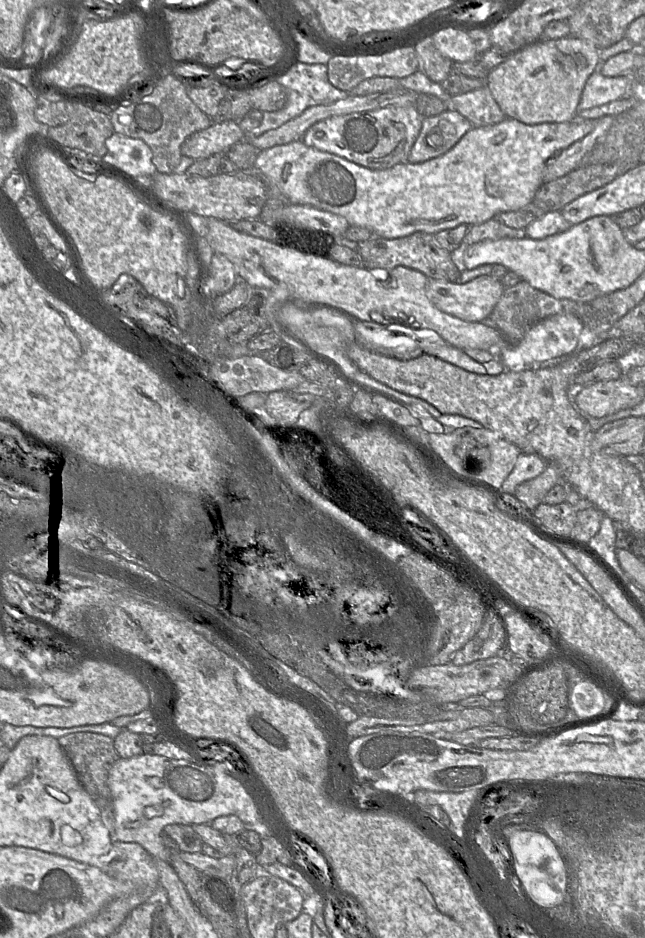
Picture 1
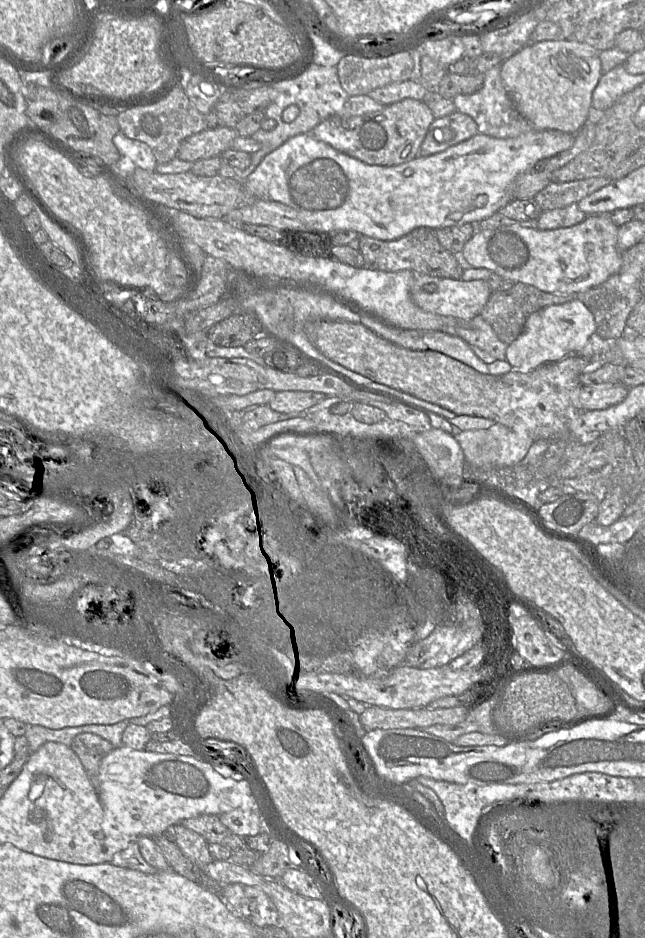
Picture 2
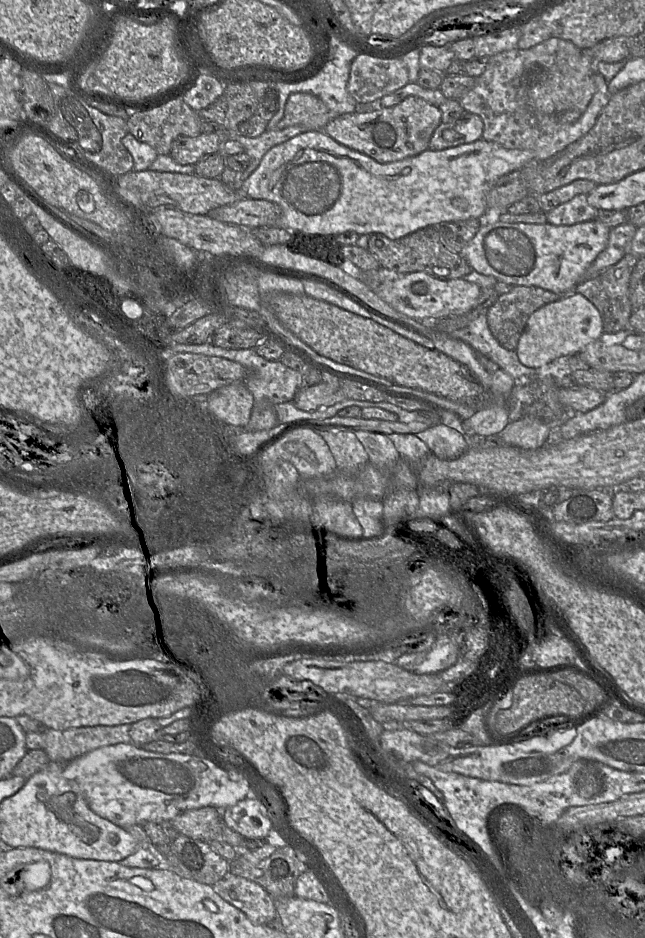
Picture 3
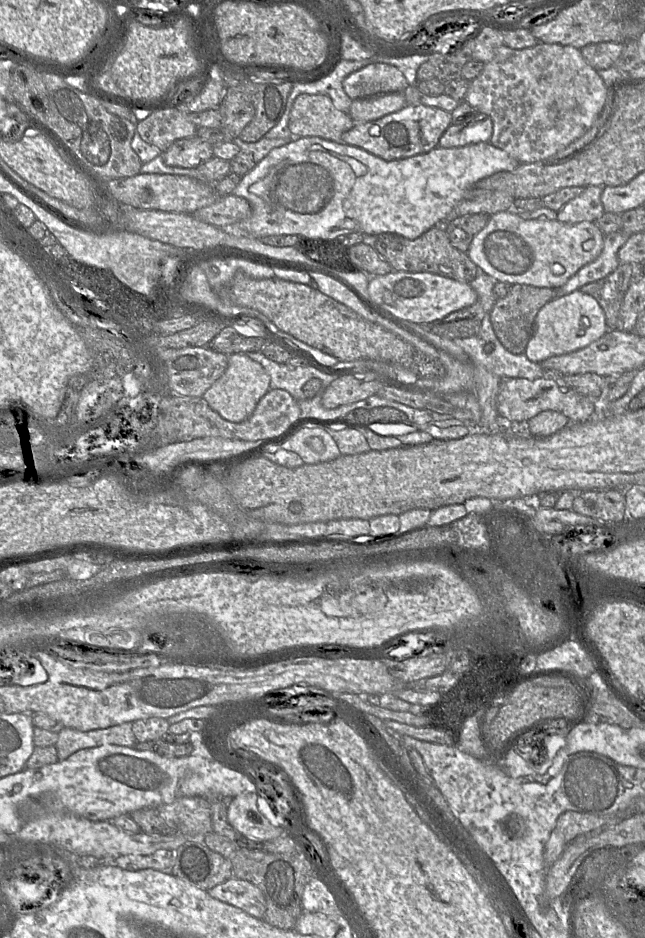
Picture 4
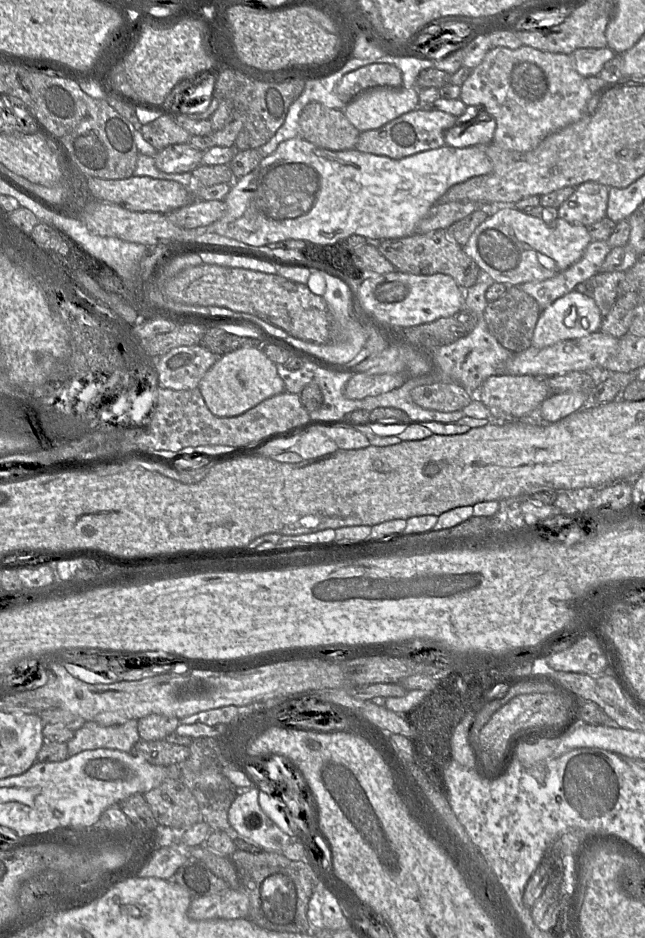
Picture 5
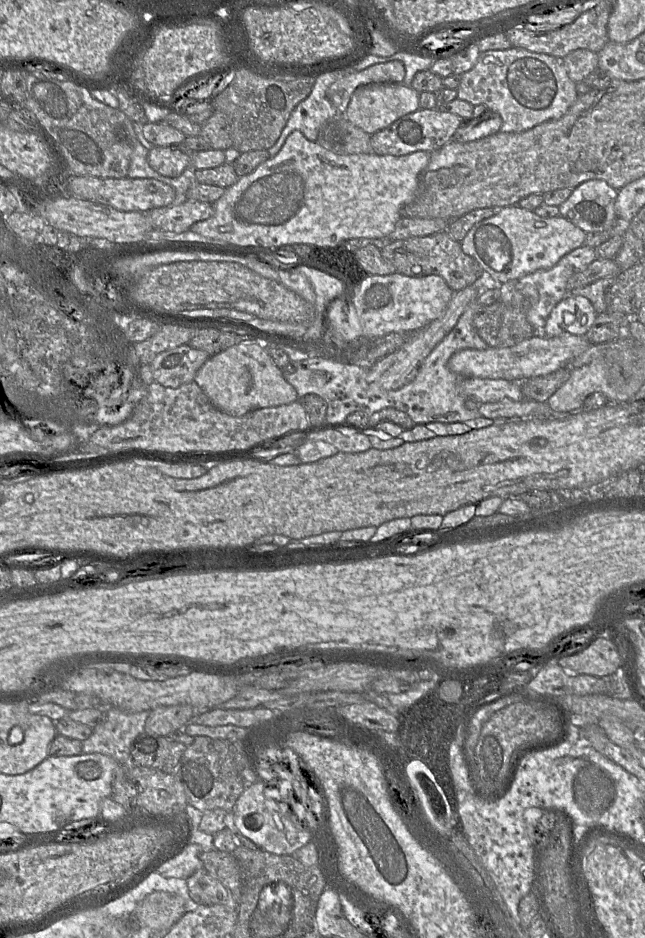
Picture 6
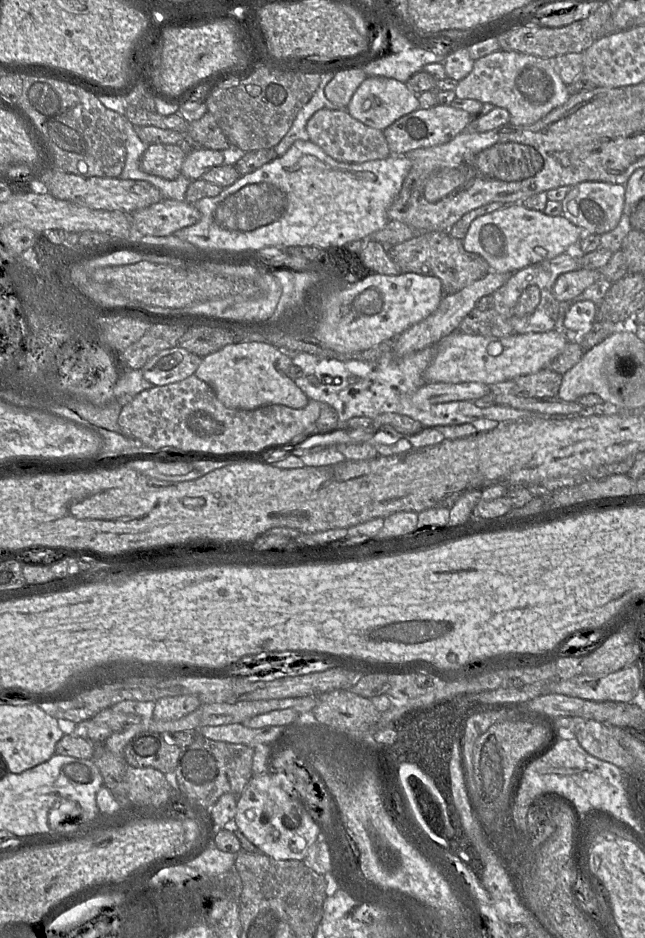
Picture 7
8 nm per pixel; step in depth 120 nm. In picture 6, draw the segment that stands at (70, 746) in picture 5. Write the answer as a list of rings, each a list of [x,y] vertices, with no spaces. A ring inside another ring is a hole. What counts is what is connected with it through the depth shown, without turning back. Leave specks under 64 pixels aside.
[[[105,707],[105,720],[93,728],[90,737],[82,741],[82,754],[100,753],[115,759],[123,768],[134,766],[131,745],[144,733],[150,711],[124,712]]]

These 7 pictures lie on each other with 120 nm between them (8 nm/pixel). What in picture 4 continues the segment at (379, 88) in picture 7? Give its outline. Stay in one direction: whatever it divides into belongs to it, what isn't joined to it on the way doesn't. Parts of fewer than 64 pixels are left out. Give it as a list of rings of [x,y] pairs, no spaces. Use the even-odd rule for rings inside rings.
[[[404,92],[380,94],[354,99],[348,115],[355,123],[365,123],[399,111],[406,105]]]

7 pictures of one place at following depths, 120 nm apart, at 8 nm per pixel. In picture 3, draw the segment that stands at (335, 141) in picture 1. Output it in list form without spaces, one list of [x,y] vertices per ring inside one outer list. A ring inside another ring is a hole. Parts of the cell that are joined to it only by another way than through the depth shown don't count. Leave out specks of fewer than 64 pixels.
[[[409,96],[392,107],[337,116],[326,124],[323,131],[338,143],[379,163],[390,163],[427,150],[434,130],[441,123],[441,116],[438,106],[420,97]]]

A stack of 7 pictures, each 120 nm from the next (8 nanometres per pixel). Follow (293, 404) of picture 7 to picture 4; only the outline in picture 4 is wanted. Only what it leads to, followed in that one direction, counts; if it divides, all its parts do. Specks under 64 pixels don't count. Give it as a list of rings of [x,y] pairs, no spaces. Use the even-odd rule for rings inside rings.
[[[245,353],[228,356],[228,366],[222,376],[203,394],[212,410],[223,419],[239,423],[251,416],[260,399],[269,391],[270,376],[256,361]]]

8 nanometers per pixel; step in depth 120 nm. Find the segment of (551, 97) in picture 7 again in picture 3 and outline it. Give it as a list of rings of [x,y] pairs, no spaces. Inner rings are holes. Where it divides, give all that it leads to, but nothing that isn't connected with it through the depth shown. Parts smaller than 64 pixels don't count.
[[[553,36],[528,49],[516,48],[495,54],[489,58],[489,62],[483,74],[476,78],[476,84],[473,89],[459,100],[460,104],[465,111],[476,114],[482,119],[482,139],[498,143],[509,149],[529,150],[533,152],[536,162],[546,161],[562,152],[565,148],[581,139],[590,131],[603,108],[607,105],[610,93],[608,90],[608,82],[601,74],[594,70],[593,64],[595,93],[590,103],[579,119],[572,123],[561,123],[555,116],[541,113],[529,104],[528,88],[531,84],[531,72],[540,67],[551,66],[555,58],[581,55],[582,50],[571,41]]]

